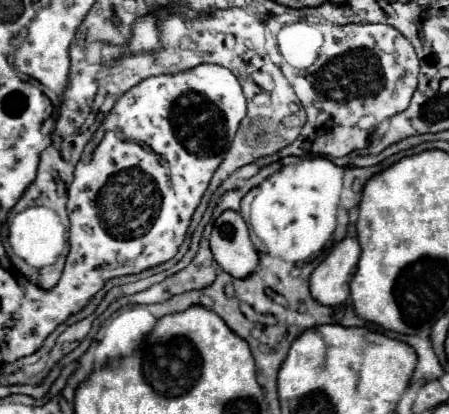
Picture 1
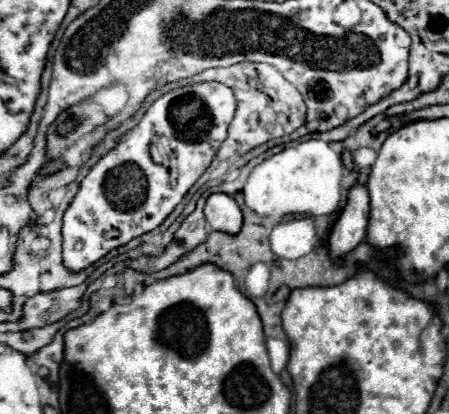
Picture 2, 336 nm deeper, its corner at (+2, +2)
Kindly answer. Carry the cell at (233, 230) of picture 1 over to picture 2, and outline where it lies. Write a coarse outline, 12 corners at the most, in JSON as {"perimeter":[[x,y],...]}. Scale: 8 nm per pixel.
{"perimeter":[[212,194],[204,206],[212,230],[238,234],[242,212],[228,194]]}

